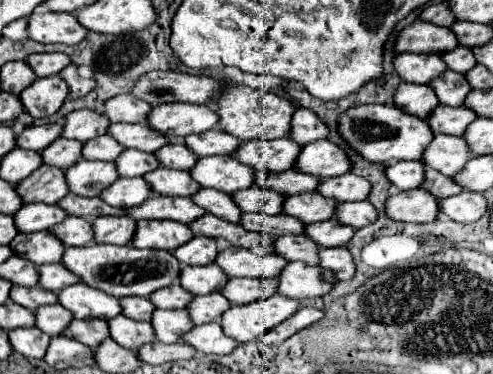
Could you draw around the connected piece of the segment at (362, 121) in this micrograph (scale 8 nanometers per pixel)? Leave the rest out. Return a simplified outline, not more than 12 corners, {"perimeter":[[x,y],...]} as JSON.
{"perimeter":[[362,104],[342,138],[372,162],[420,160],[428,122],[398,106]]}

